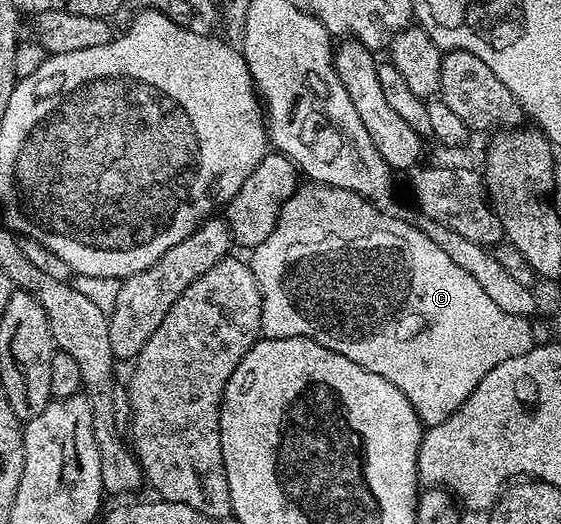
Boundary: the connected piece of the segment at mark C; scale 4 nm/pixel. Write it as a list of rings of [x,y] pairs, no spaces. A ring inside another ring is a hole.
[[[311,181],[297,186],[295,193],[286,201],[286,205],[280,214],[280,220],[276,223],[274,233],[262,241],[262,245],[251,248],[250,266],[254,277],[260,286],[262,293],[262,325],[261,332],[267,338],[281,339],[282,337],[306,337],[326,345],[326,349],[334,349],[342,353],[342,357],[350,357],[354,365],[362,365],[362,369],[370,369],[370,373],[384,375],[390,385],[398,385],[406,393],[406,397],[414,405],[414,409],[422,417],[422,423],[425,428],[438,425],[446,421],[458,410],[470,397],[470,393],[494,369],[494,365],[518,357],[526,353],[534,345],[532,337],[533,324],[523,315],[514,313],[502,313],[490,297],[486,297],[486,292],[466,269],[458,269],[426,233],[422,233],[415,225],[406,222],[404,219],[397,219],[395,215],[388,215],[380,211],[372,203],[368,203],[360,195],[354,194],[346,189],[337,187],[326,187],[322,183],[313,183]]]

